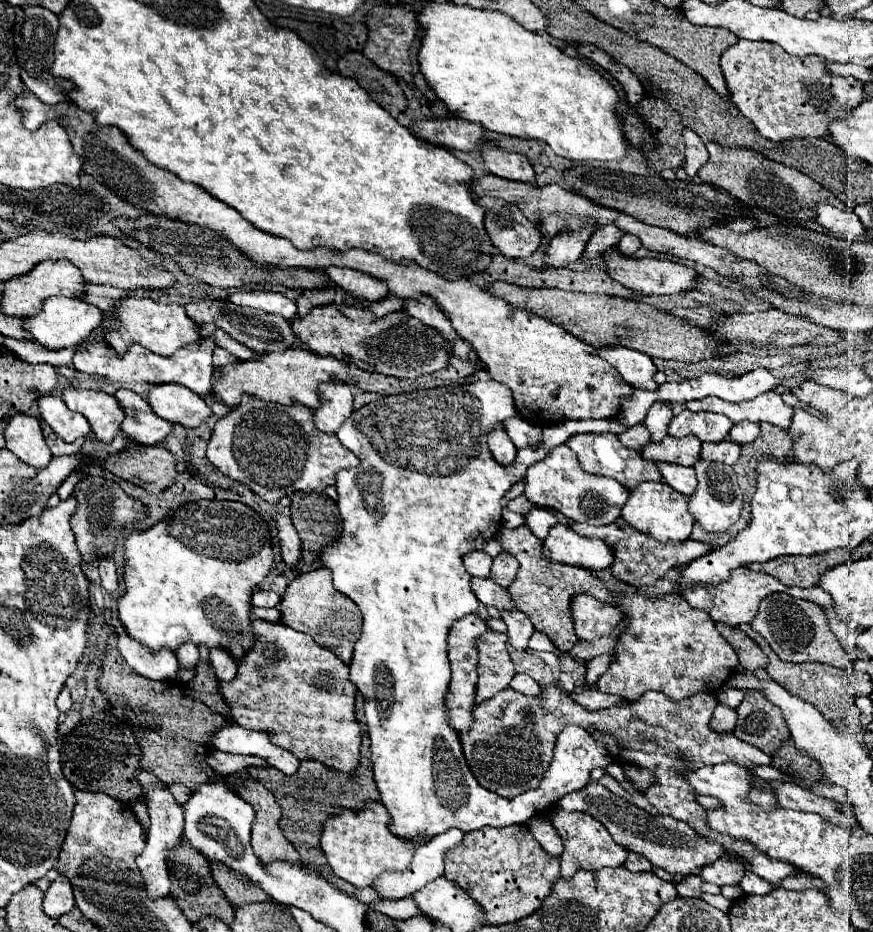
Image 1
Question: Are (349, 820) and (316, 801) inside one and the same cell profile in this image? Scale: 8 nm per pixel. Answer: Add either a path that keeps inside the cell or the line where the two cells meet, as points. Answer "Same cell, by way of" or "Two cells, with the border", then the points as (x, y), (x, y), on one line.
Two cells, with the border (333, 872), (319, 845), (323, 823), (329, 817), (334, 817), (345, 809), (359, 810), (369, 801), (380, 800)

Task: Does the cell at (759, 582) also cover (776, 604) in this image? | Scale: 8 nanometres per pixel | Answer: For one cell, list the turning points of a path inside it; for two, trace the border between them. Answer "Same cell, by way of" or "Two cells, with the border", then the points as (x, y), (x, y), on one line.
Two cells, with the border (751, 624), (757, 616), (761, 601), (773, 593), (781, 592), (797, 599), (810, 601), (824, 608)

